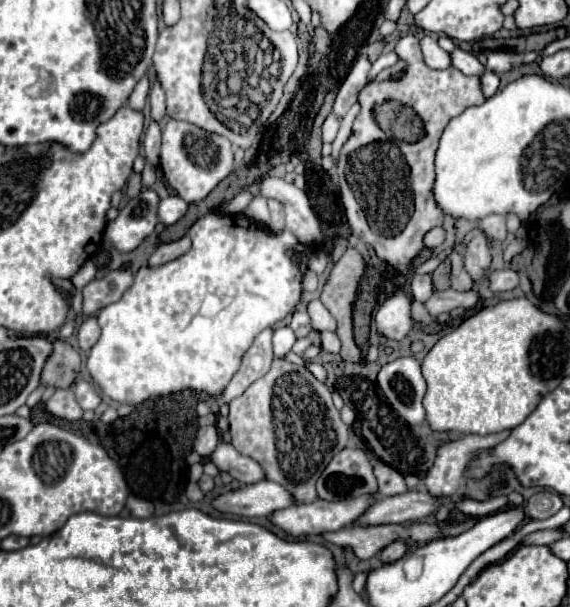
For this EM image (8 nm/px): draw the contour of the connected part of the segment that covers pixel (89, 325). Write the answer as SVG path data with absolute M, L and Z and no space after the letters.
M94 315L86 317L80 321L80 327L78 327L78 343L84 351L90 351L90 347L98 341L98 335L100 335L100 325L96 321Z

